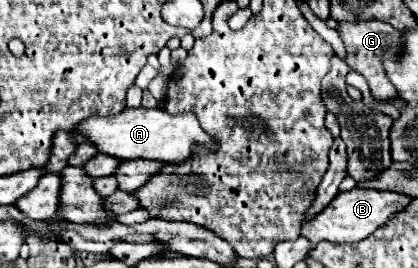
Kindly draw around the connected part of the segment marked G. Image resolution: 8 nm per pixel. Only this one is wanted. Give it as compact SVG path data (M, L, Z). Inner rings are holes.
M359 21L359 23L341 23L337 27L339 37L345 45L347 51L347 65L361 73L371 89L371 95L375 99L393 99L395 97L395 87L391 85L391 81L387 81L387 75L383 73L383 61L385 59L397 59L401 53L401 31L397 31L395 27L383 23L383 21Z

